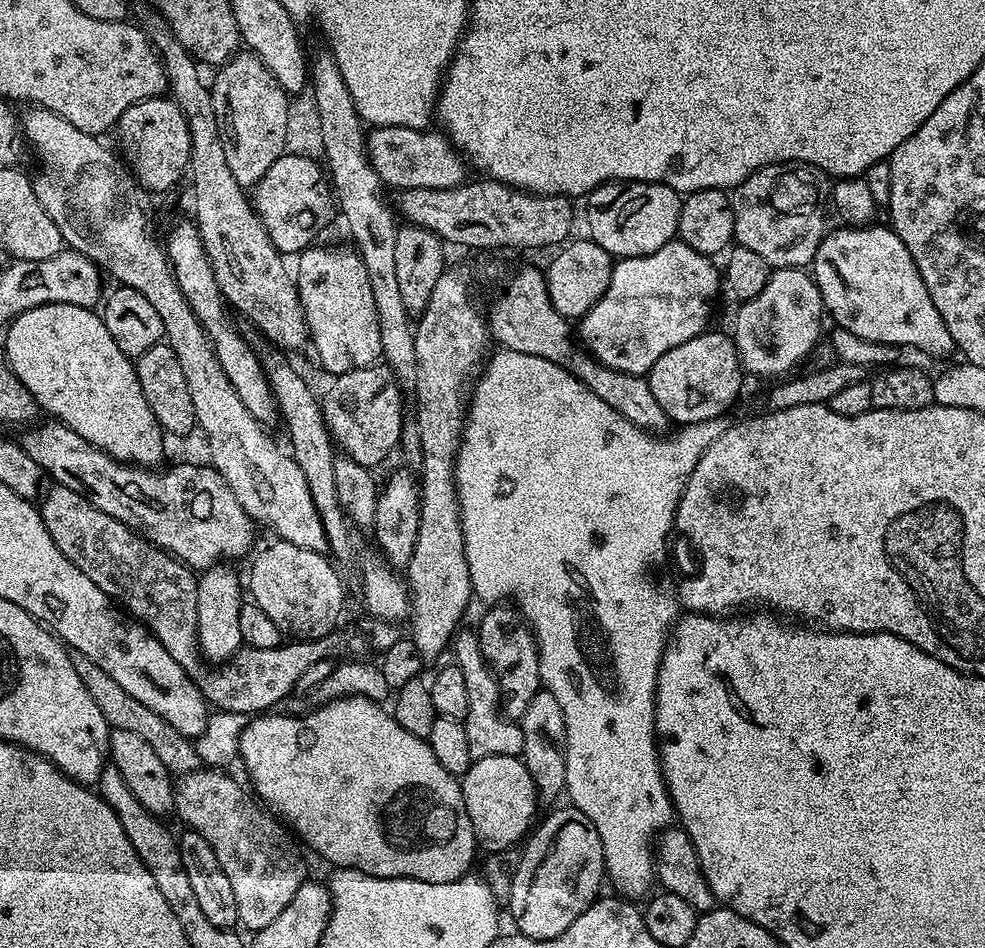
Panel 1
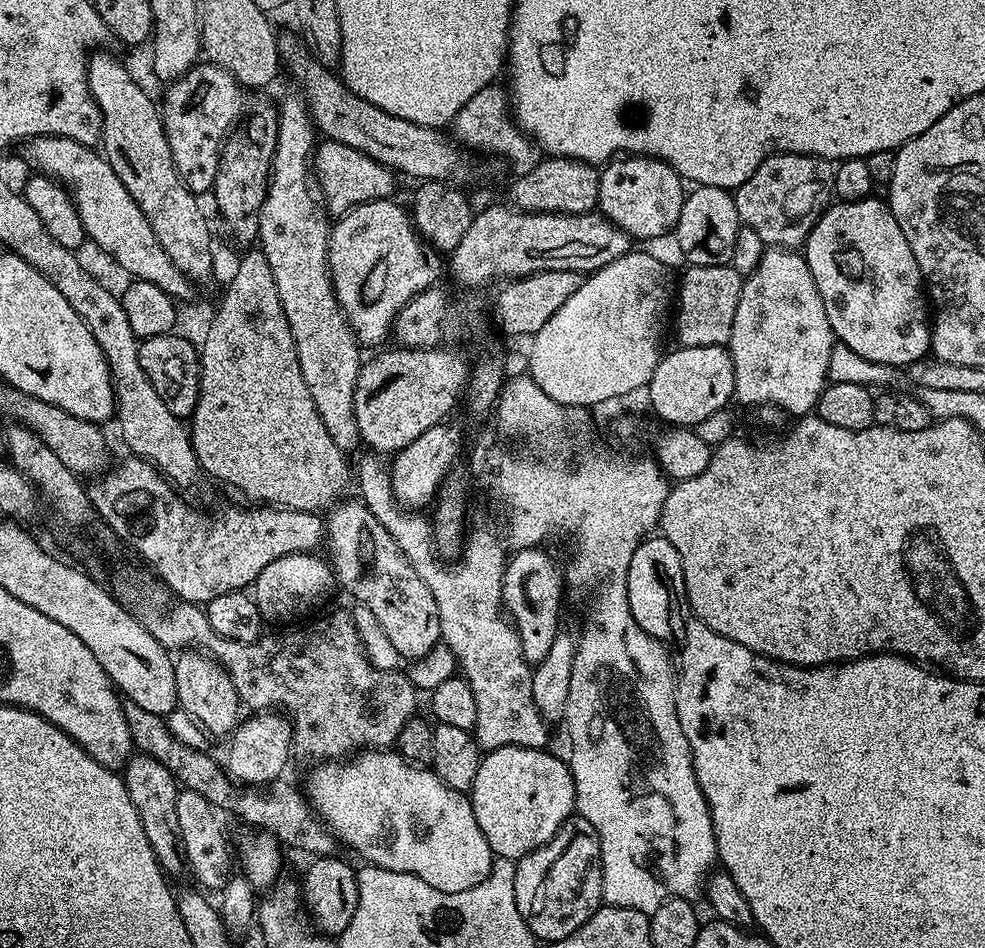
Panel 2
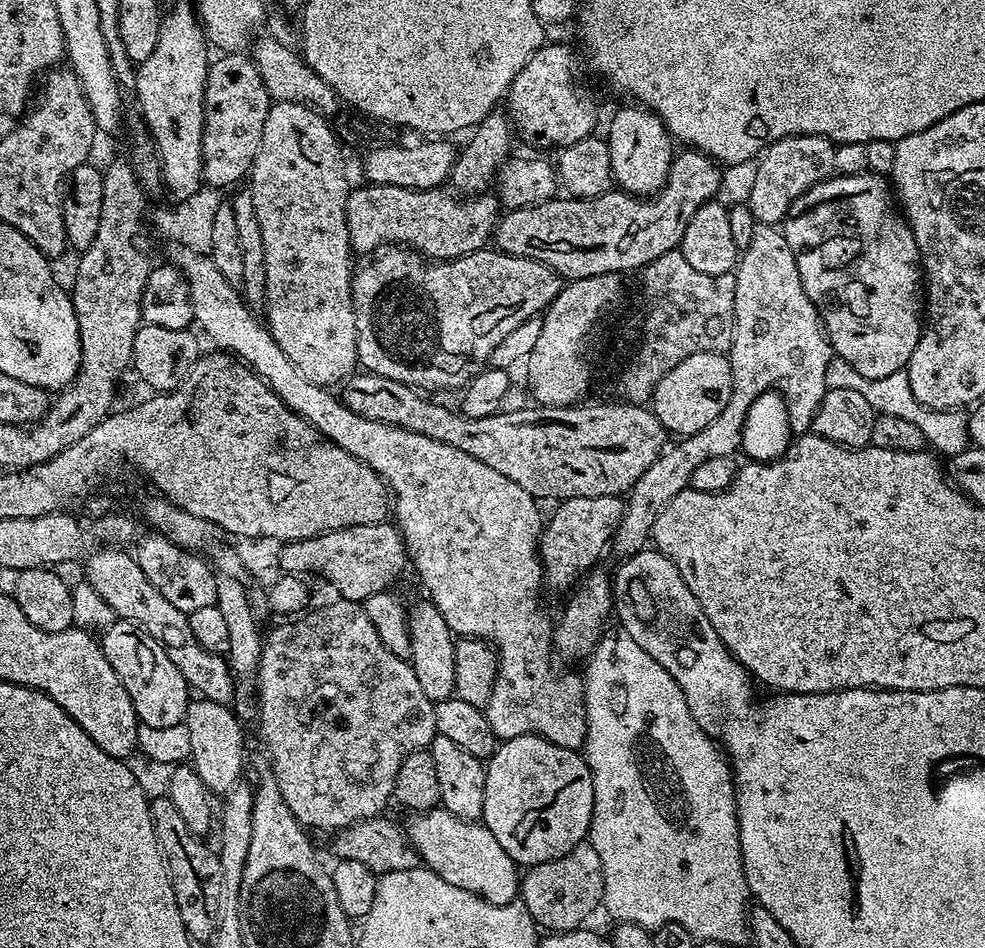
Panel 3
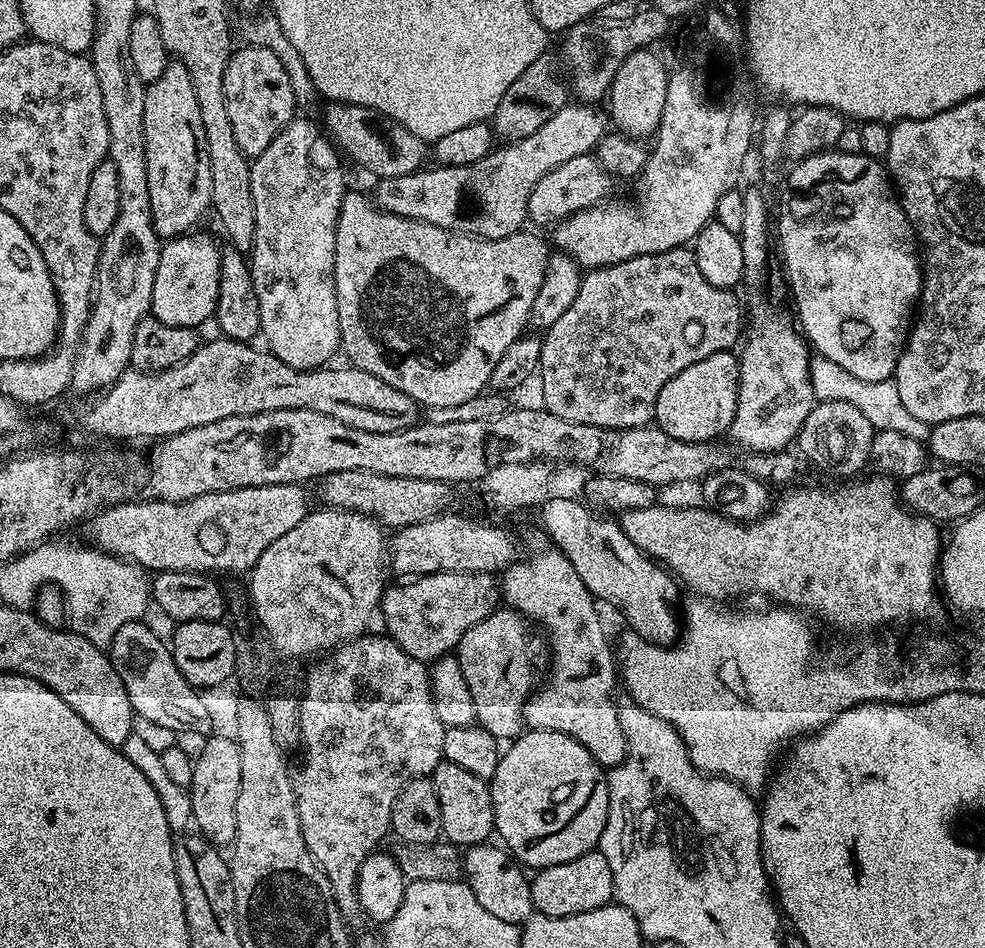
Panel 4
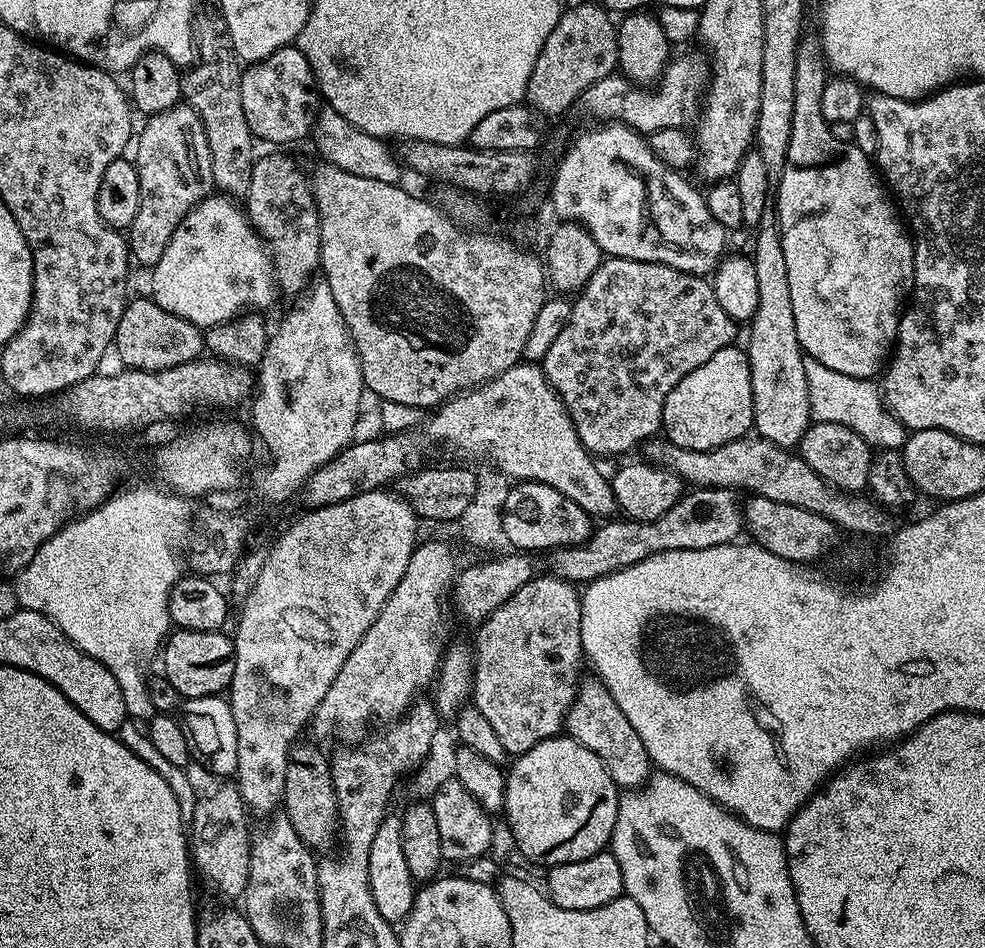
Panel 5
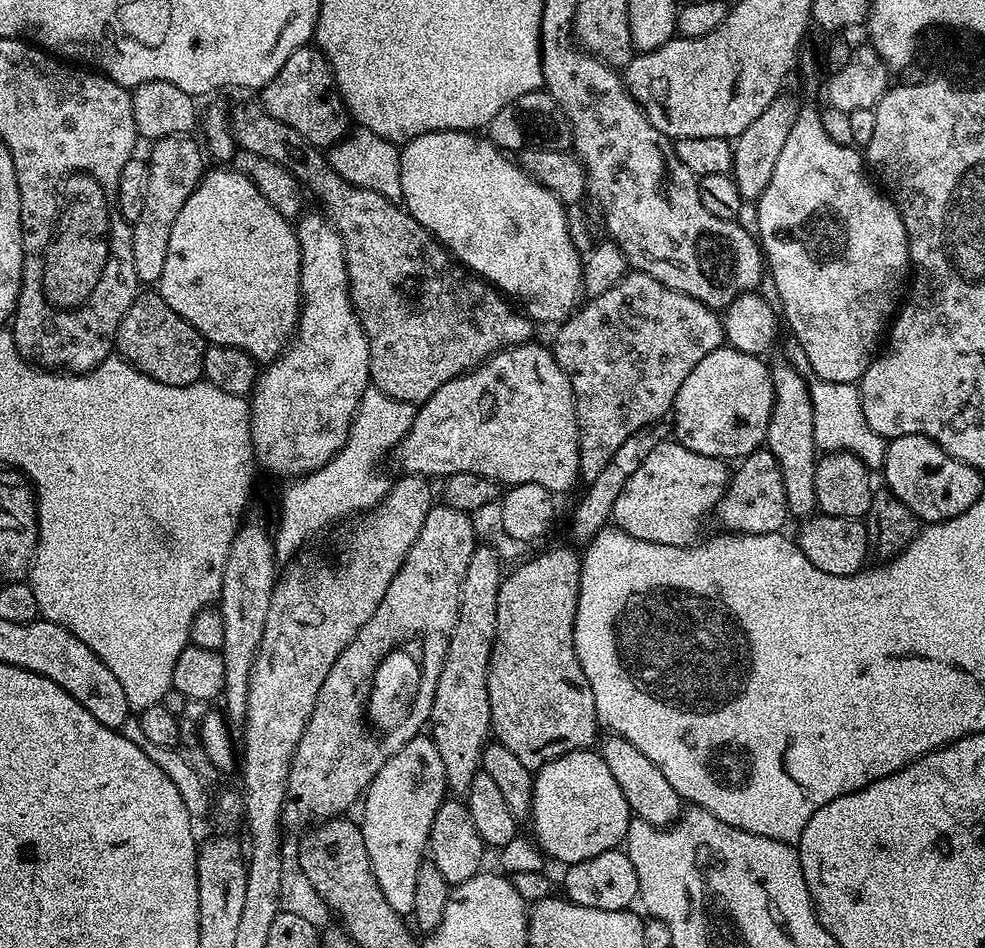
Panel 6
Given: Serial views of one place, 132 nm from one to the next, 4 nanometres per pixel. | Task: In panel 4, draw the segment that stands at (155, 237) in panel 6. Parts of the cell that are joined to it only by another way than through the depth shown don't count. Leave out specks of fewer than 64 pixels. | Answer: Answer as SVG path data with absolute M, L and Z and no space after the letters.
M169 62L162 78L145 87L146 114L146 186L150 188L152 225L161 238L183 236L212 207L210 190L210 154L206 133L202 131L202 114L198 114L198 98L194 98L194 82L186 74L186 66Z

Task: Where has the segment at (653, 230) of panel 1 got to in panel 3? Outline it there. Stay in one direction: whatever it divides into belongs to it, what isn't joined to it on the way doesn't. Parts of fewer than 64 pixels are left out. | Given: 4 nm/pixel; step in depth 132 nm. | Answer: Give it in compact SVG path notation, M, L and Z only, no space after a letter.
M628 102L625 108L620 108L613 114L612 121L608 124L606 139L610 150L612 178L617 189L630 192L633 196L647 198L655 196L664 187L668 180L668 172L672 169L674 141L668 133L668 127L661 122L660 115L639 102Z

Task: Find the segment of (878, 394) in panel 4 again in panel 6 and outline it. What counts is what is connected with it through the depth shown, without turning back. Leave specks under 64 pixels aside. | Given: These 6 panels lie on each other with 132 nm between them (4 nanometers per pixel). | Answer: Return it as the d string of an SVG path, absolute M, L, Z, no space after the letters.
M816 378L809 383L808 389L810 402L814 406L814 442L817 449L824 454L849 452L857 456L870 470L883 469L888 446L885 437L870 430L870 422L866 422L866 414L862 414L859 387L856 384Z

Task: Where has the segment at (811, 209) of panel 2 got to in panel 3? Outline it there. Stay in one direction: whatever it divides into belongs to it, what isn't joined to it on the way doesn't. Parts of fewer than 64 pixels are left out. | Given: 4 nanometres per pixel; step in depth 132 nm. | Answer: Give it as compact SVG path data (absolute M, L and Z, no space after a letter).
M787 136L764 149L755 165L756 173L752 176L752 185L746 197L748 209L754 214L756 223L779 225L803 192L831 178L836 172L835 149L836 145L824 136Z

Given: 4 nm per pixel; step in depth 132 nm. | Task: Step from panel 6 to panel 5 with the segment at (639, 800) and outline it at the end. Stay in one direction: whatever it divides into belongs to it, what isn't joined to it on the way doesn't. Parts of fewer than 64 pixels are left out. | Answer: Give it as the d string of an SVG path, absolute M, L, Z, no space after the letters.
M595 678L581 679L574 702L564 718L564 728L586 750L590 750L604 763L610 778L617 789L631 790L640 787L650 775L650 761L646 754L646 746L642 746L642 738L638 738L638 730L630 726L626 714L618 710L618 702L610 698L610 692L600 680Z

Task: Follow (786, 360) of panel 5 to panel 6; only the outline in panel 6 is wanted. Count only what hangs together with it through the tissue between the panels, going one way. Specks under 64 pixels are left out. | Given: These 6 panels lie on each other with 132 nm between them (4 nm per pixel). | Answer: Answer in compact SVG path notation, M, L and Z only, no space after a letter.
M772 364L772 386L774 400L770 422L768 423L767 451L774 454L782 470L782 484L786 486L786 502L789 513L803 522L817 515L814 494L814 474L818 449L814 442L814 406L810 402L809 381L800 372L795 372L788 364Z

